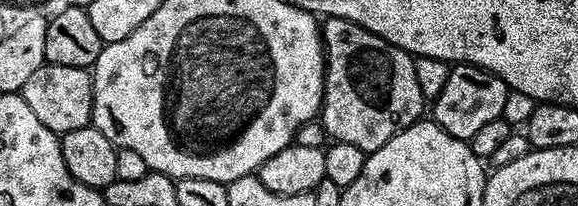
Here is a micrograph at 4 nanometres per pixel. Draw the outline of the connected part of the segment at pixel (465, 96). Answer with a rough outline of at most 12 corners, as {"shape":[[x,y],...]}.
{"shape":[[451,65],[433,121],[469,140],[502,117],[506,81]]}

